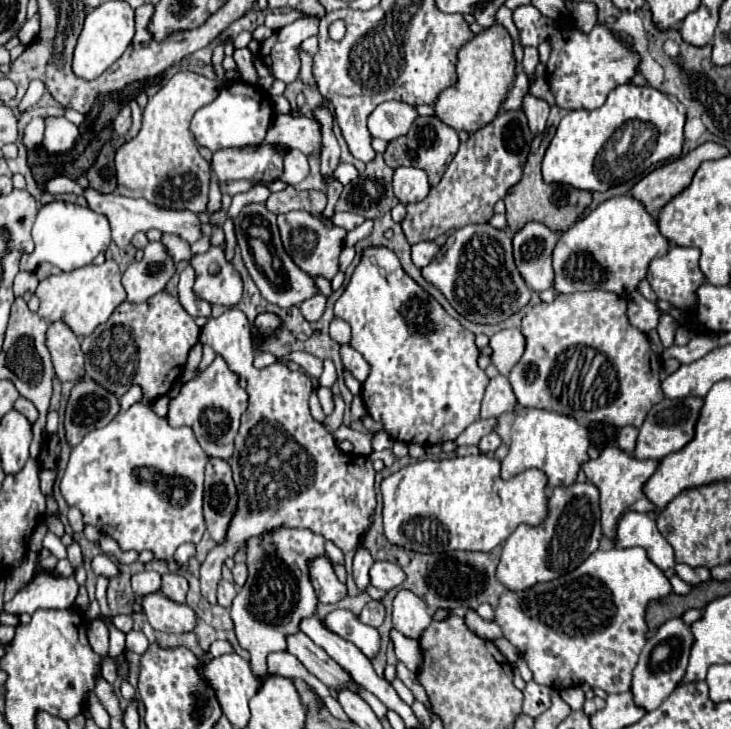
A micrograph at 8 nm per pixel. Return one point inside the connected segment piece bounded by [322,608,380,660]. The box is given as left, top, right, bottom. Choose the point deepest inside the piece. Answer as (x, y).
(344, 623)

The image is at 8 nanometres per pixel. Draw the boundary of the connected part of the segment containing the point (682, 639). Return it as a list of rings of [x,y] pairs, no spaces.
[[[670,618],[658,628],[658,632],[646,642],[640,660],[634,668],[632,692],[634,692],[634,702],[638,706],[644,706],[646,710],[654,710],[670,696],[670,692],[680,684],[686,672],[692,644],[694,644],[694,636],[690,634],[690,624],[684,624],[682,618]]]

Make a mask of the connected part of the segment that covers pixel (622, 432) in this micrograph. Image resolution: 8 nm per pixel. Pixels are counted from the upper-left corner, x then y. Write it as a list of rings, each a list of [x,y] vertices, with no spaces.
[[[624,426],[618,430],[618,446],[624,452],[632,452],[636,446],[636,438],[638,438],[638,428],[634,426]]]

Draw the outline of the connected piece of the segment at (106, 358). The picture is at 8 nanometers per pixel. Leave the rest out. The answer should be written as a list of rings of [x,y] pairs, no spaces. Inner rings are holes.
[[[158,292],[142,304],[122,302],[108,322],[82,340],[86,376],[118,398],[126,394],[132,382],[142,388],[142,404],[148,406],[156,398],[164,396],[182,374],[188,352],[196,344],[196,330],[200,328],[194,324],[194,318],[166,292]],[[132,330],[138,362],[132,362]]]

